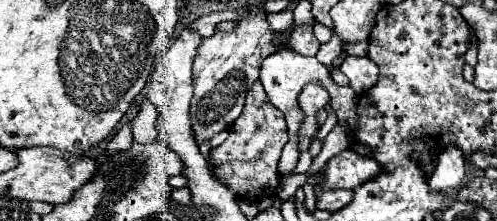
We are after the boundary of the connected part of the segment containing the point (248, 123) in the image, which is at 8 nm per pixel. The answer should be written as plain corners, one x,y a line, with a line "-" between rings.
257,81
247,93
243,113
233,123
227,141
221,143
219,147
213,147
209,153
209,159
213,163
215,175
239,199
261,201
267,195
271,197
277,193
277,187
279,187
277,163
285,143
287,143
285,117
281,115
281,111
277,111
277,107
273,107
273,103
269,103
269,99
265,99
265,89

